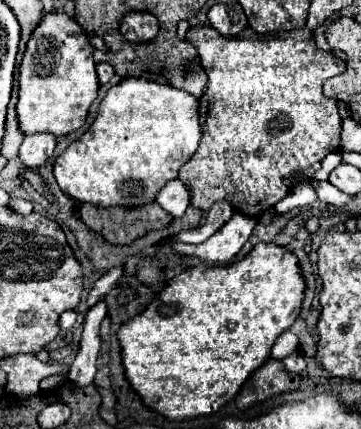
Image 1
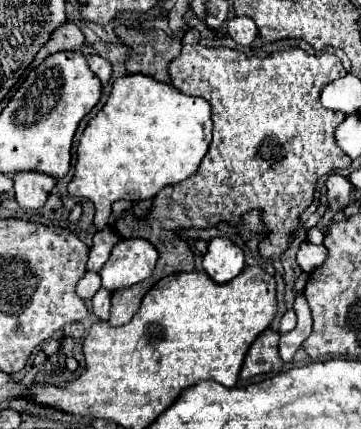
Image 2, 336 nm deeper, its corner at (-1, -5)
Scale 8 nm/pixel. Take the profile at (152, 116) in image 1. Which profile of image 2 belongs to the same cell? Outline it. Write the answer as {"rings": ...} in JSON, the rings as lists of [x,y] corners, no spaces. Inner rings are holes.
{"rings":[[[125,75],[115,79],[113,91],[105,103],[105,107],[89,121],[87,129],[81,135],[77,147],[77,165],[67,191],[73,197],[91,199],[95,203],[95,225],[103,229],[109,219],[109,211],[113,201],[117,199],[151,199],[163,187],[185,181],[193,175],[205,157],[211,143],[211,105],[203,97],[189,97],[175,89],[173,85],[165,85],[153,81],[147,75]]]}

